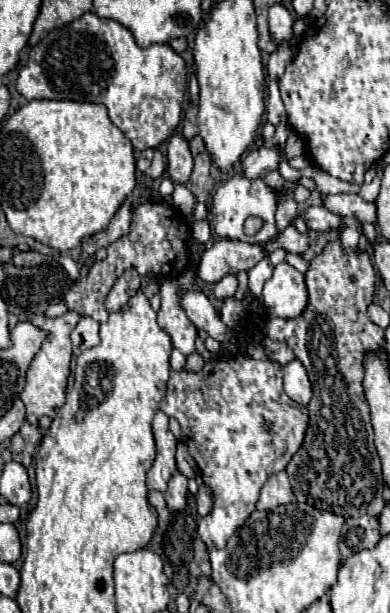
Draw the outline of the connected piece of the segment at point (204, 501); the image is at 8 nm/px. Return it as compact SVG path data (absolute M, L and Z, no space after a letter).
M201 484L201 486L199 486L199 492L197 492L197 512L199 512L201 516L205 516L205 514L211 512L211 508L213 508L211 488L205 486L205 484Z

